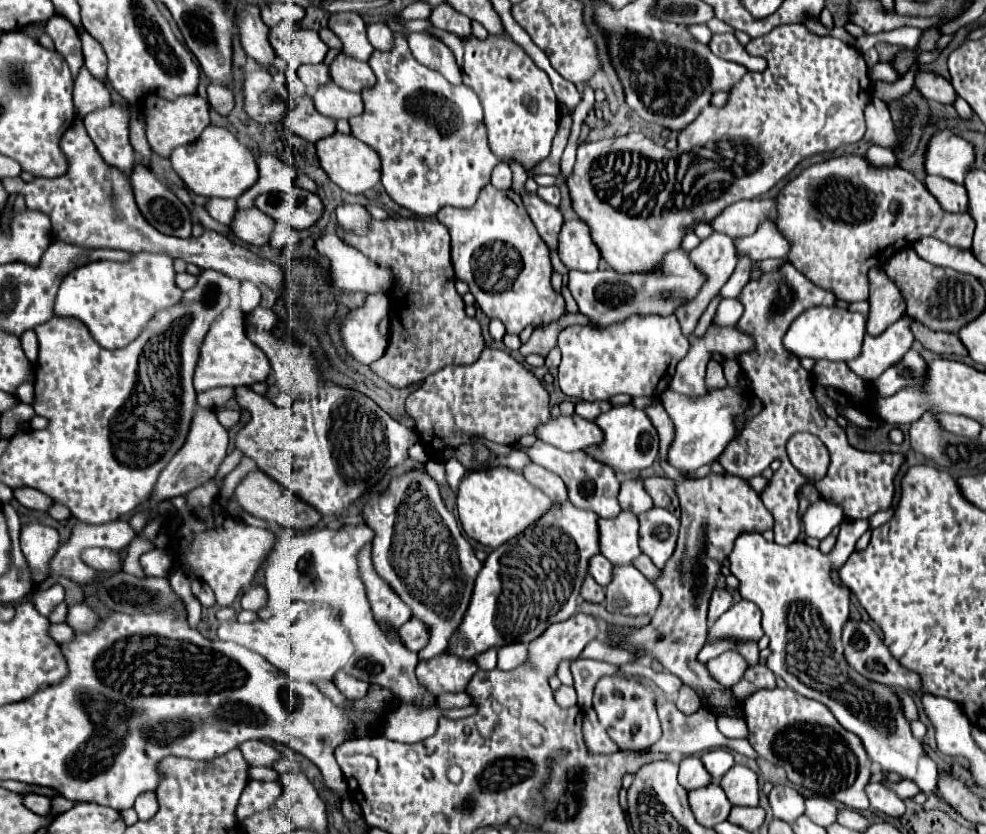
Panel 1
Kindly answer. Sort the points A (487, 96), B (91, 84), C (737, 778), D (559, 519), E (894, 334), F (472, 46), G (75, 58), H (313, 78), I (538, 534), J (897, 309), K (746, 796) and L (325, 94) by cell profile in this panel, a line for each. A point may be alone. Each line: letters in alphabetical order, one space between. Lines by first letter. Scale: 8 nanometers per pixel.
A F
B
C K
D I
E
G
H
J
L

